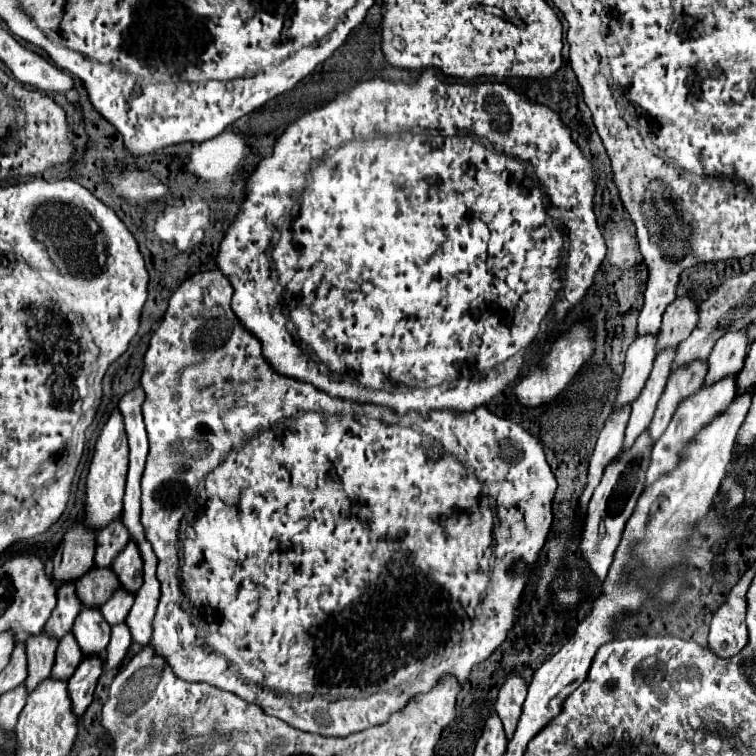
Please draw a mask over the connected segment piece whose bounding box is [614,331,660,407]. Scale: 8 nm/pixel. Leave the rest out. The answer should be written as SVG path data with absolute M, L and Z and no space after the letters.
M660 331L644 333L644 335L638 335L634 339L634 343L630 345L630 349L626 353L626 369L618 383L618 397L614 401L614 407L632 403L638 397L638 393L642 391L642 385L646 383L646 379L652 371L658 339L660 339Z

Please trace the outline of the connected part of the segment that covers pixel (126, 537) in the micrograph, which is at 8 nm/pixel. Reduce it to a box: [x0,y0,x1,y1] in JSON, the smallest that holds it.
[94,515,130,567]

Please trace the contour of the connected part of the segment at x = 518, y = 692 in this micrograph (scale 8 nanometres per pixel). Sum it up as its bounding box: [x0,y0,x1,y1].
[496,673,526,739]

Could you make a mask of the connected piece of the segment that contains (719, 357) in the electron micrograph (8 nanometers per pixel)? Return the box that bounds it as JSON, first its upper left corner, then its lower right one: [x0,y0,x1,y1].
[704,327,748,383]

